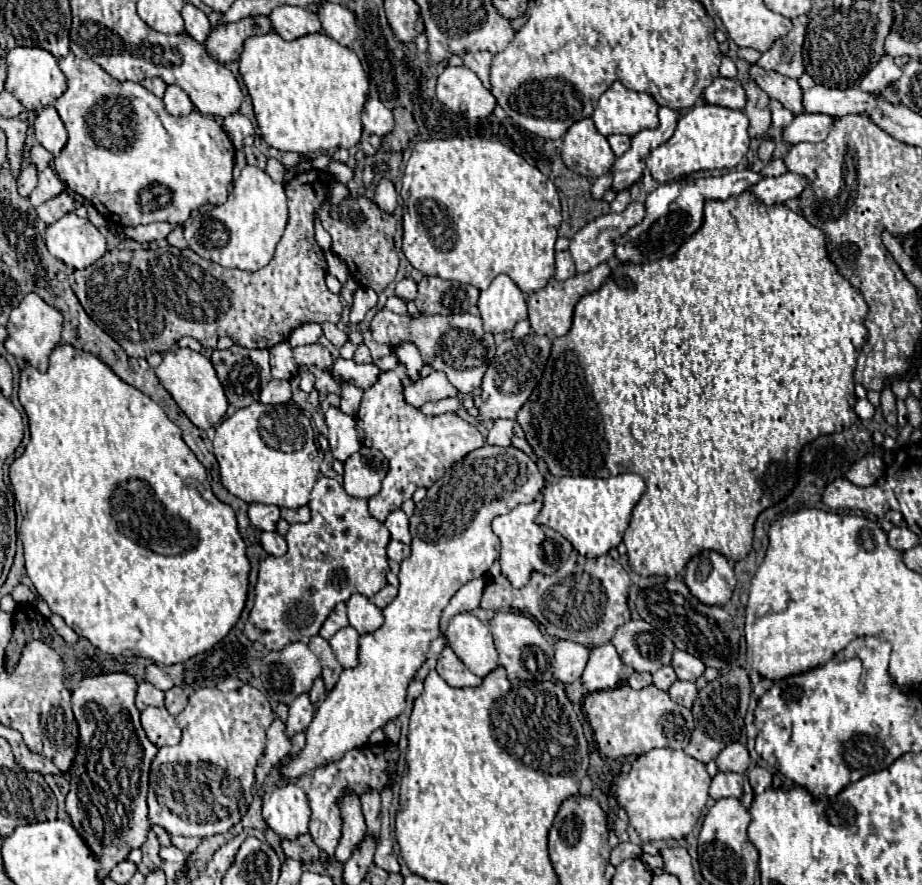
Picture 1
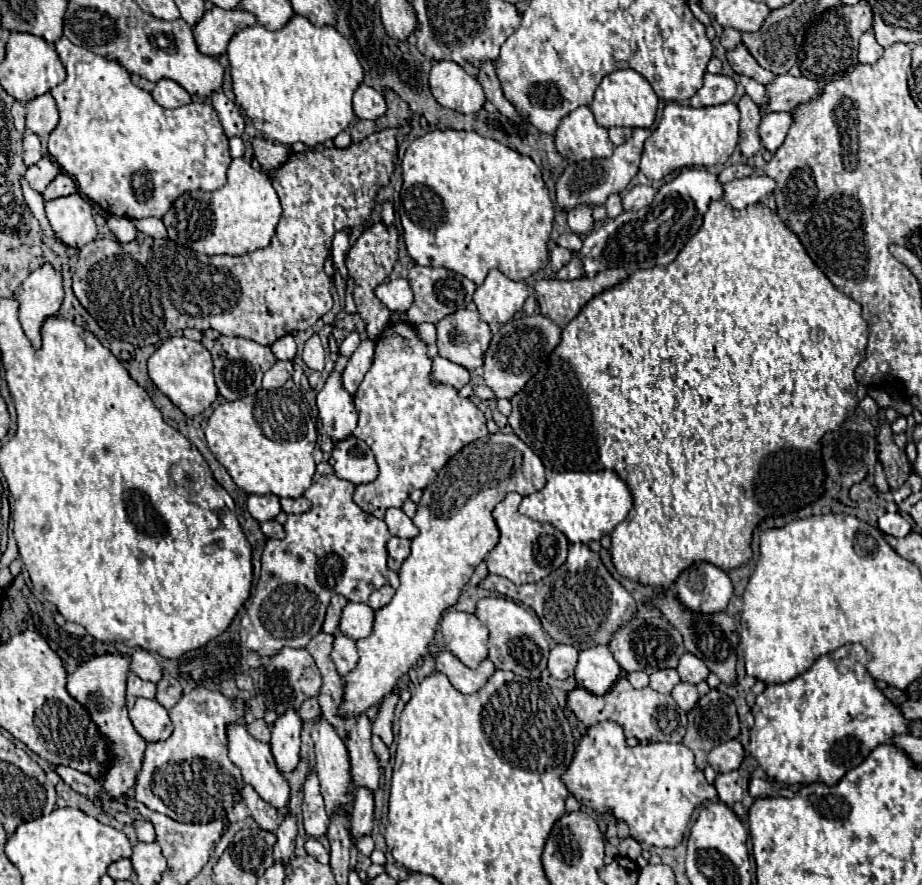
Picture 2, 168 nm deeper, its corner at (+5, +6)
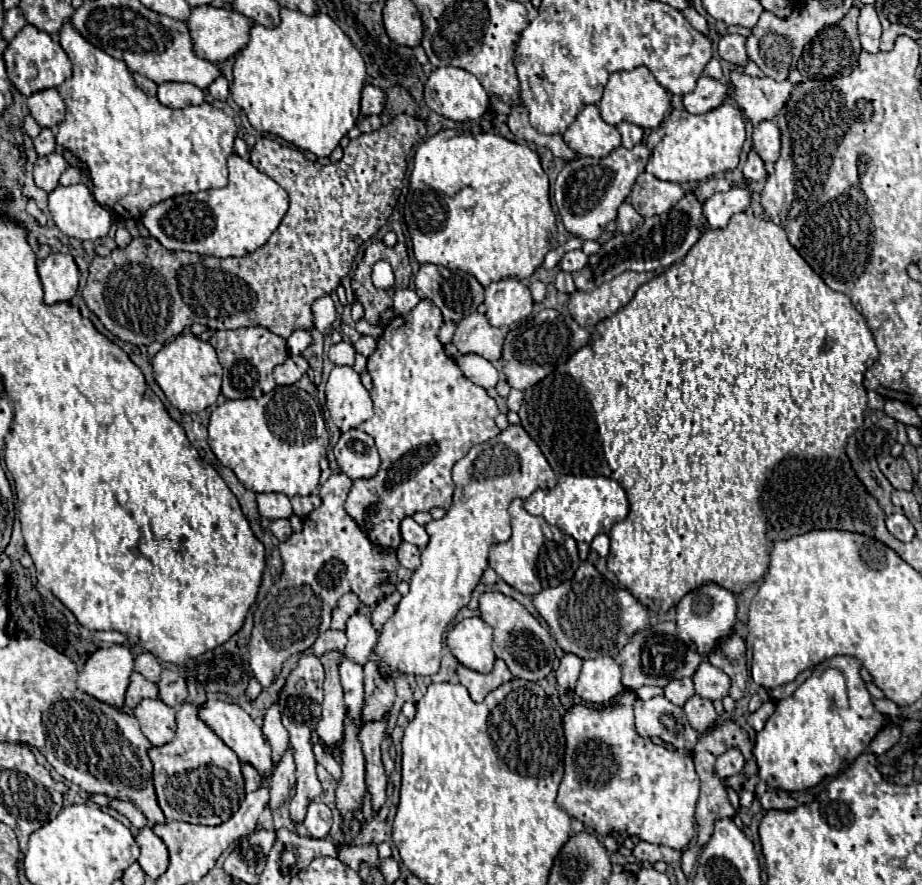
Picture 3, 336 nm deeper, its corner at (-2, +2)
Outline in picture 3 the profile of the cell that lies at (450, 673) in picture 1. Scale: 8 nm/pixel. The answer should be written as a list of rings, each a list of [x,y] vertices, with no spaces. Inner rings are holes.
[[[496,660],[496,662],[494,662],[494,670],[488,672],[488,674],[480,674],[480,672],[470,670],[470,668],[466,668],[466,666],[460,664],[460,666],[456,668],[456,676],[458,676],[460,684],[466,686],[468,694],[470,694],[470,698],[472,698],[474,702],[482,702],[488,692],[492,692],[492,690],[498,688],[500,684],[512,680],[512,674],[510,674],[510,670],[506,668],[504,660]]]

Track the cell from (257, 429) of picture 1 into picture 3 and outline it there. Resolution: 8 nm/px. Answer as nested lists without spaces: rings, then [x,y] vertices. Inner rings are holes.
[[[276,386],[270,394],[260,398],[244,398],[244,400],[226,400],[218,406],[210,416],[208,426],[210,438],[208,444],[216,458],[228,466],[244,488],[260,494],[260,492],[282,492],[288,498],[292,496],[310,496],[318,488],[320,478],[320,458],[326,456],[328,430],[324,424],[324,416],[316,404],[316,400],[300,390],[298,386]]]

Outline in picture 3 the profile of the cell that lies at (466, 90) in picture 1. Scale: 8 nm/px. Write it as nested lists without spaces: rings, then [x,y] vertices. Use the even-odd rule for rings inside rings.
[[[454,66],[436,68],[430,74],[430,78],[424,86],[424,100],[434,112],[438,112],[438,114],[442,114],[450,120],[456,120],[456,122],[466,122],[466,120],[480,118],[488,110],[488,104],[490,104],[488,102],[488,92],[482,88],[478,78],[470,72],[466,72],[462,68],[454,68]]]

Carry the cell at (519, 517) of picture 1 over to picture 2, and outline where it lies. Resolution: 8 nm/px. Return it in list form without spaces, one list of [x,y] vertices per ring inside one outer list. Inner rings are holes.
[[[507,494],[495,506],[493,516],[499,526],[501,538],[499,538],[499,544],[487,554],[485,564],[489,568],[489,574],[505,576],[513,584],[527,584],[527,582],[537,582],[537,580],[549,576],[551,572],[555,572],[557,568],[561,568],[561,564],[567,558],[569,540],[561,532],[557,532],[553,526],[519,514],[519,510],[517,510],[519,504],[521,504],[519,494]],[[545,536],[551,536],[551,552],[543,550],[543,546],[541,546],[541,538],[545,538]]]

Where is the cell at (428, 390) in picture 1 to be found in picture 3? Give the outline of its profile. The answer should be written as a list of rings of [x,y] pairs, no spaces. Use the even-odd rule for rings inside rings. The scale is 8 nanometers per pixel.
[[[478,354],[460,356],[456,358],[456,364],[464,372],[464,376],[468,376],[468,380],[472,380],[476,386],[494,388],[498,382],[498,370]]]

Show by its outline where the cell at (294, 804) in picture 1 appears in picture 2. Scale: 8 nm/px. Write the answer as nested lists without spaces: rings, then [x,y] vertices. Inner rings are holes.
[[[235,722],[235,724],[229,724],[229,726],[227,726],[227,742],[229,742],[229,758],[231,758],[231,762],[241,770],[243,782],[249,782],[249,784],[257,790],[257,794],[259,794],[267,804],[271,804],[273,808],[285,808],[287,802],[289,802],[289,782],[287,782],[285,776],[277,770],[269,744],[259,742],[257,738],[253,738],[253,736],[247,732],[245,724],[241,724],[241,722]]]

